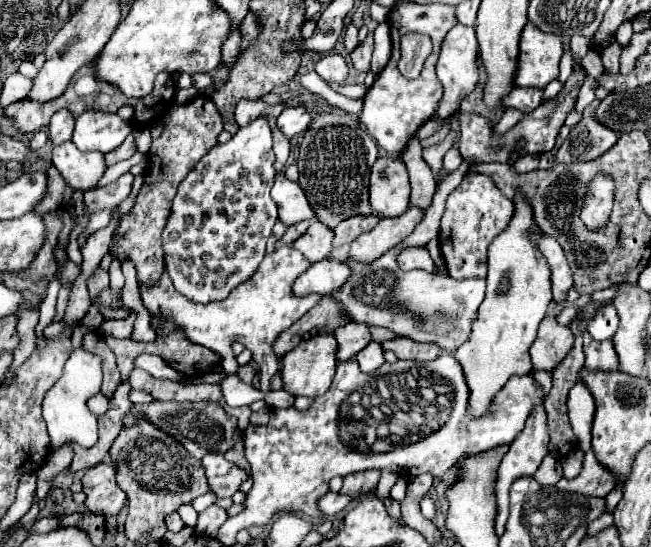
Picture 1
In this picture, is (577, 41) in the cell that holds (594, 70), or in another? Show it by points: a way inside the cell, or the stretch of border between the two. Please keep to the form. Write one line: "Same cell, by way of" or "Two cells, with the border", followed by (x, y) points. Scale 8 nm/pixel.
Two cells, with the border (579, 63), (581, 59), (583, 59), (587, 55), (587, 53), (593, 48)

